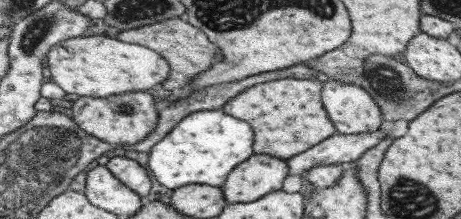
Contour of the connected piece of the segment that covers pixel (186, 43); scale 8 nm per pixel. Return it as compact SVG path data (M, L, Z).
M171 17L165 21L151 23L151 25L121 30L116 34L116 38L117 41L145 46L163 57L169 65L169 76L161 80L161 87L173 92L184 89L185 84L189 84L189 80L195 74L203 72L207 65L215 60L215 55L219 55L219 47L212 44L201 30L187 23L183 17Z

